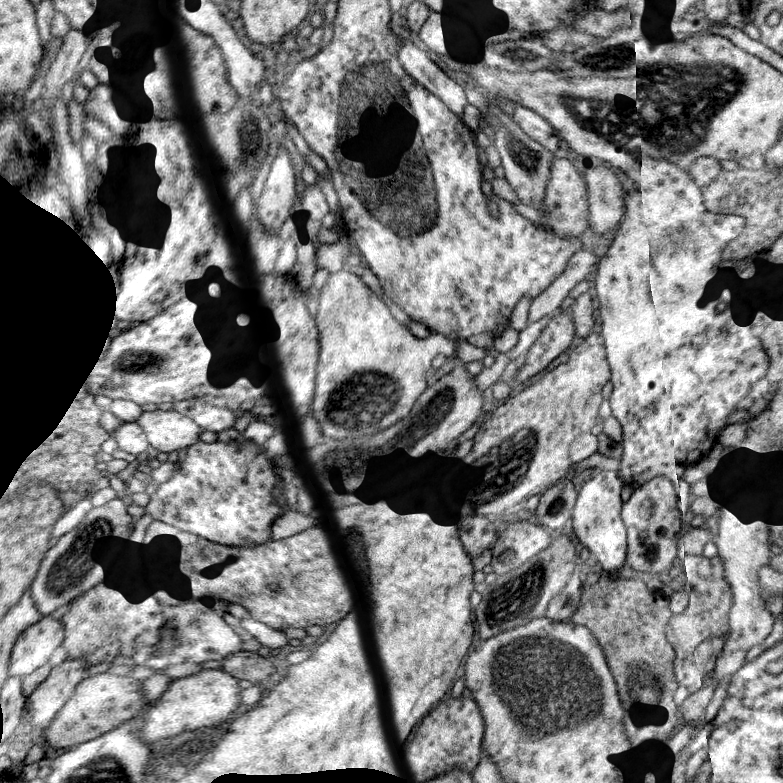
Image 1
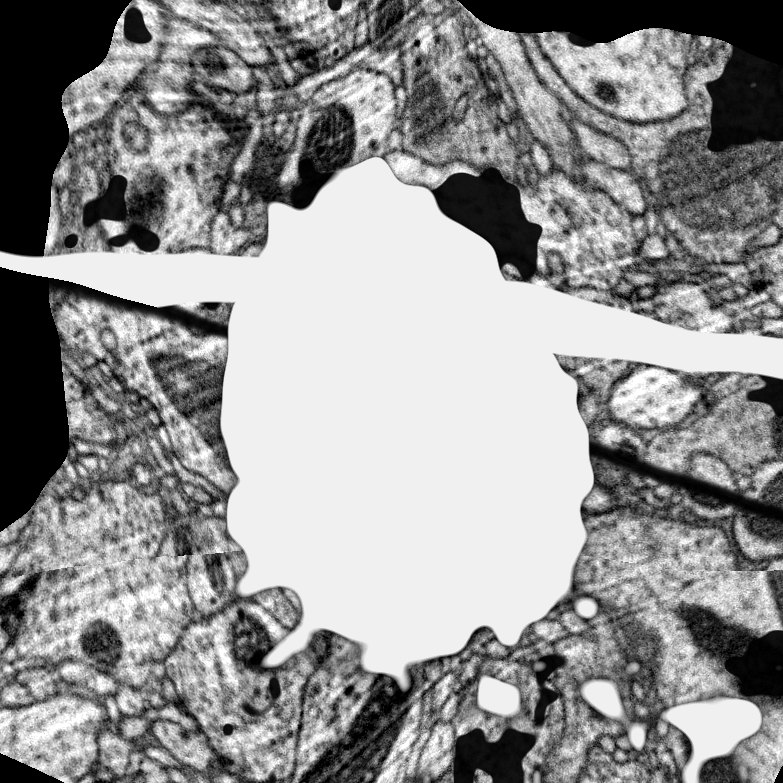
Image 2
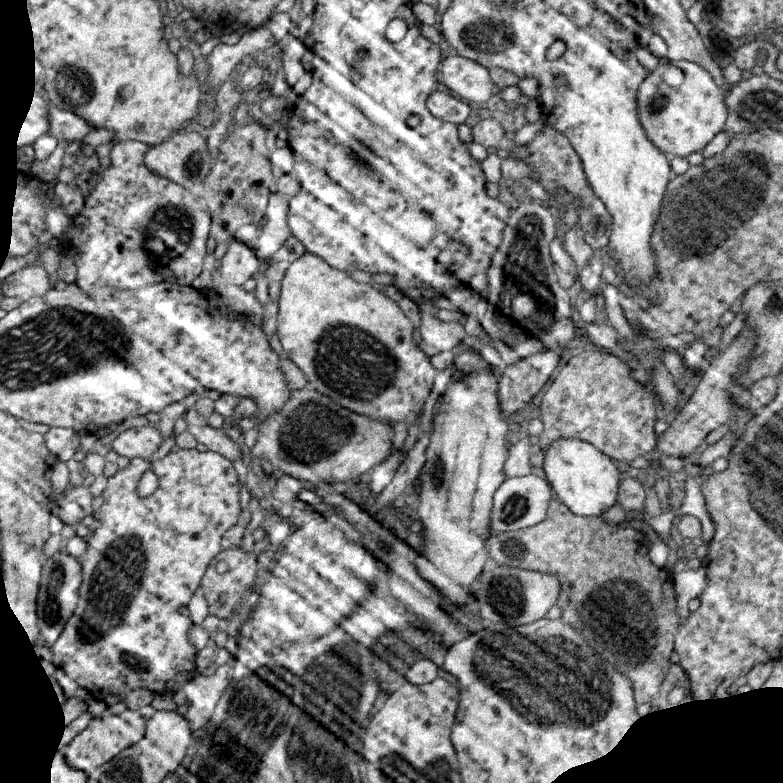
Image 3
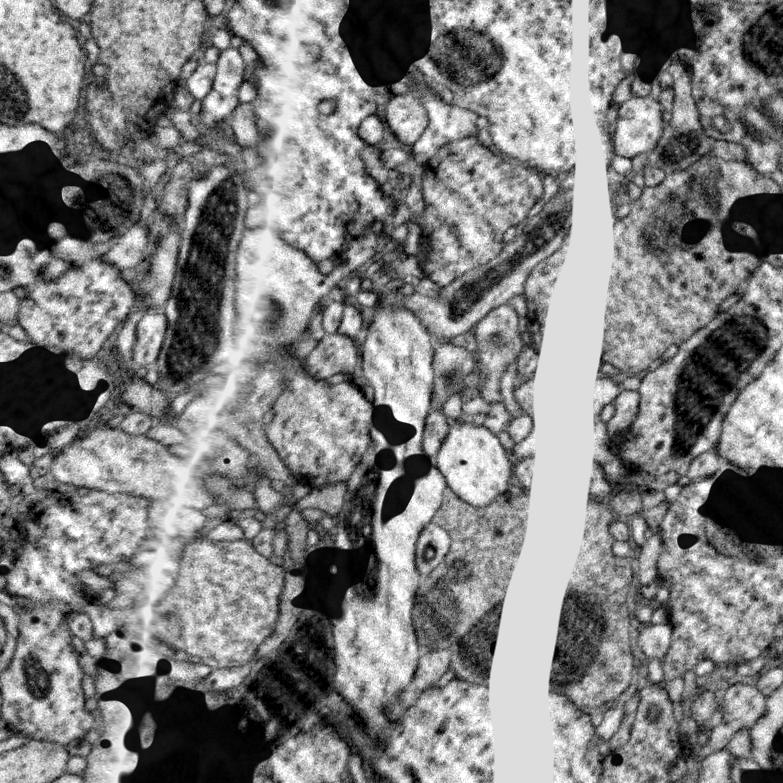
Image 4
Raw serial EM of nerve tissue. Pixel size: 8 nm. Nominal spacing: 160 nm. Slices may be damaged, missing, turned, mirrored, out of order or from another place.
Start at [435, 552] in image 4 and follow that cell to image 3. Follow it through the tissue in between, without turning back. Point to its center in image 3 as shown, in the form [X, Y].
[519, 503]

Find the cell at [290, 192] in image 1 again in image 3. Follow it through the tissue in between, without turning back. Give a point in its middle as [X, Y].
[238, 265]

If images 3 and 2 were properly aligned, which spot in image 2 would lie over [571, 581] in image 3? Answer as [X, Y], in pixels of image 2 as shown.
[735, 455]

